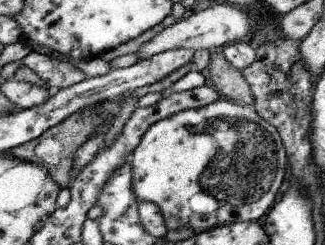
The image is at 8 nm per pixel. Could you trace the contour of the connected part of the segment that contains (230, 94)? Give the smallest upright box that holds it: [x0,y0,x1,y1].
[208,49,255,106]

